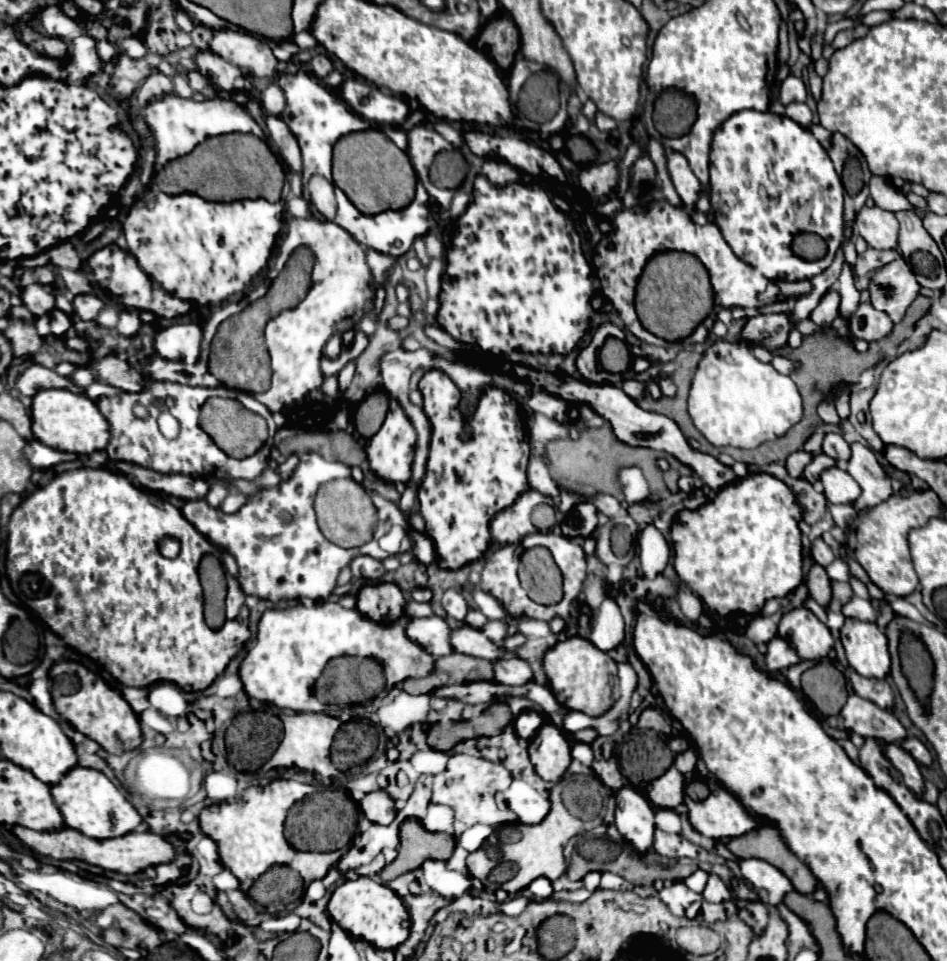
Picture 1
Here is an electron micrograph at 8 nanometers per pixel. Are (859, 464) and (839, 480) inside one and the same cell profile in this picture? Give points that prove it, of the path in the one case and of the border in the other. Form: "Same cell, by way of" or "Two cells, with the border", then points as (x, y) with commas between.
Two cells, with the border (845, 468), (858, 482), (862, 490), (862, 494), (854, 501), (853, 505)

